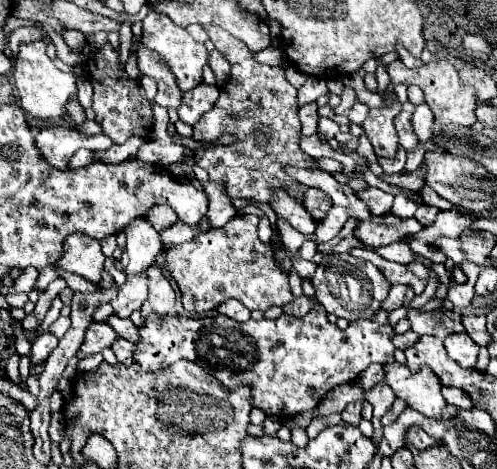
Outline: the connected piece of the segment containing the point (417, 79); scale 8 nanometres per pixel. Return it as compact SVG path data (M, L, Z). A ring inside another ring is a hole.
M400 60L388 64L388 76L390 76L390 82L396 86L396 84L416 84L422 92L424 92L424 98L426 98L426 104L430 106L430 110L434 112L434 118L444 124L444 126L460 126L460 128L470 128L474 122L476 122L476 116L474 116L474 110L476 110L476 96L474 96L474 90L470 86L464 86L458 78L458 70L444 62L444 60L438 60L438 62L430 62L430 64L424 64L420 68L406 68Z

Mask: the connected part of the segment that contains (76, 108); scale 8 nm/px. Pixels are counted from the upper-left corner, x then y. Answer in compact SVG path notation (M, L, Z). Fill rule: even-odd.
M70 98L66 108L67 108L67 111L71 117L71 119L75 123L80 124L86 120L86 117L85 117L82 106L76 100L77 100L77 98Z

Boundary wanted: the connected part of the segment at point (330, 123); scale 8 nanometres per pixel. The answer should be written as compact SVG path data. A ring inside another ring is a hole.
M320 118L318 120L318 138L320 140L328 142L330 138L336 136L336 132L338 132L338 124L334 120L330 120L330 118Z

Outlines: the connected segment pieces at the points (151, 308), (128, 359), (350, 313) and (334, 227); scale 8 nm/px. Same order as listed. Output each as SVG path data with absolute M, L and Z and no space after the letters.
M148 268L148 298L142 304L142 316L172 316L176 294L170 286L170 276L162 268Z
M118 338L112 344L112 350L114 350L118 362L122 362L122 364L132 364L134 362L134 358L132 358L134 356L134 344L132 342L128 342L124 338Z
M328 254L318 264L312 276L312 284L316 288L316 298L324 306L324 310L338 318L346 318L348 322L372 318L374 310L380 308L392 286L372 262L354 258L352 254Z
M332 206L332 210L328 212L326 218L322 222L318 222L318 228L314 232L316 242L331 240L340 232L349 218L350 215L344 214L344 210L340 210L339 206Z

